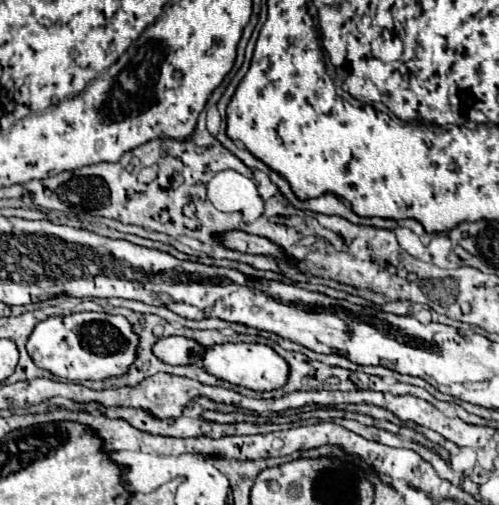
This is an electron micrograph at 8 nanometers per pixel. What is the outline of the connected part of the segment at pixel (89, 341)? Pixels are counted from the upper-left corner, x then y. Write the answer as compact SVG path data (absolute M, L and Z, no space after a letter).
M73 313L65 317L49 317L41 321L29 341L27 351L37 367L69 381L105 381L129 371L137 359L139 335L123 315L109 313Z

